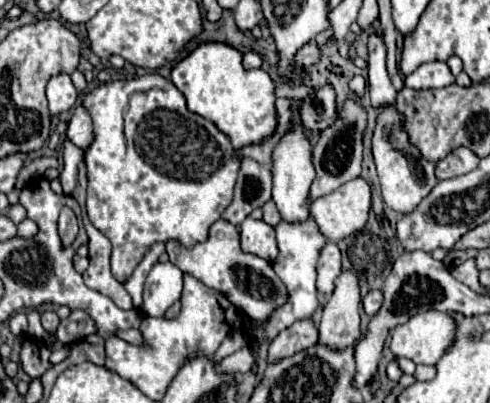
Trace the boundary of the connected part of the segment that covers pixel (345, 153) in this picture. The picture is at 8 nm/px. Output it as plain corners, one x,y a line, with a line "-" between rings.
351,97
343,103
343,109
337,109
337,117
329,129
323,129
315,147
313,147
313,165
317,171
317,177
311,185
311,199
323,197
327,193
333,193
343,183
355,179
361,173
361,161
363,161
363,135
367,129
367,111
359,103
357,97

